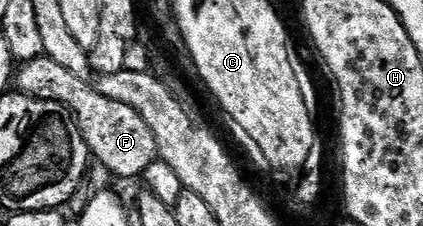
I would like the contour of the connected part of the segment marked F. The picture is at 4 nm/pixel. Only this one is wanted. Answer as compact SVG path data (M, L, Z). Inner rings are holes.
M44 54L17 69L16 88L24 96L65 104L73 114L74 121L78 123L78 129L91 157L97 163L99 160L114 176L123 176L126 180L133 176L141 177L148 170L148 166L152 166L152 162L159 159L156 138L148 122L144 122L144 118L140 118L136 110L132 110L132 106L124 106L124 102L112 102L112 98L104 98L90 80L76 78L76 74L64 70L64 66L52 62L52 58Z

